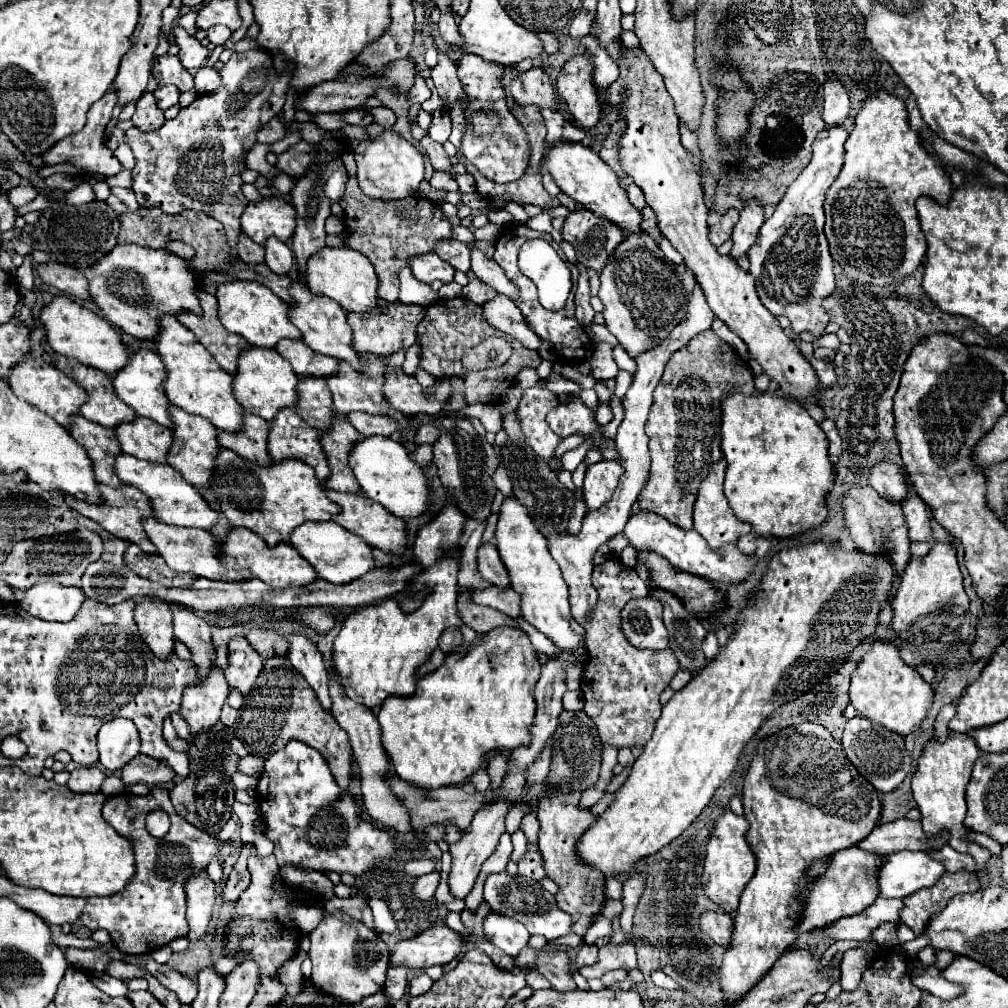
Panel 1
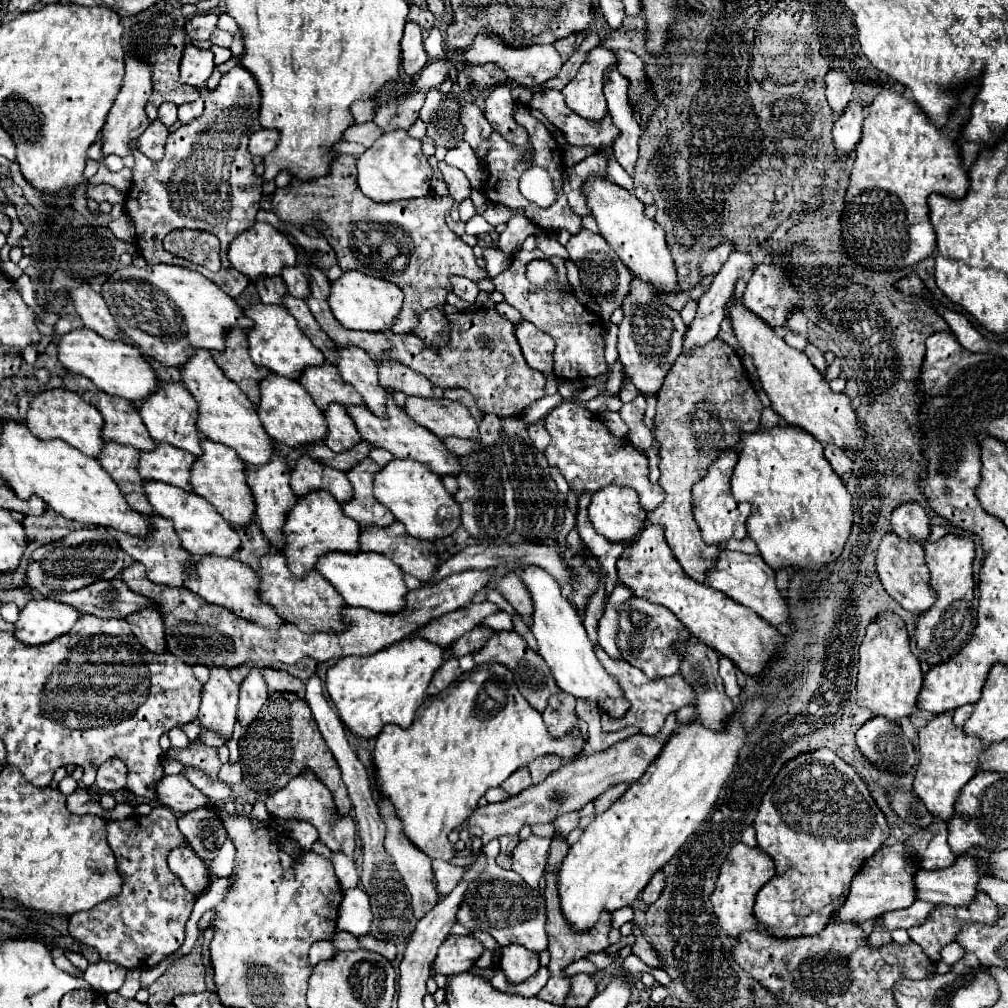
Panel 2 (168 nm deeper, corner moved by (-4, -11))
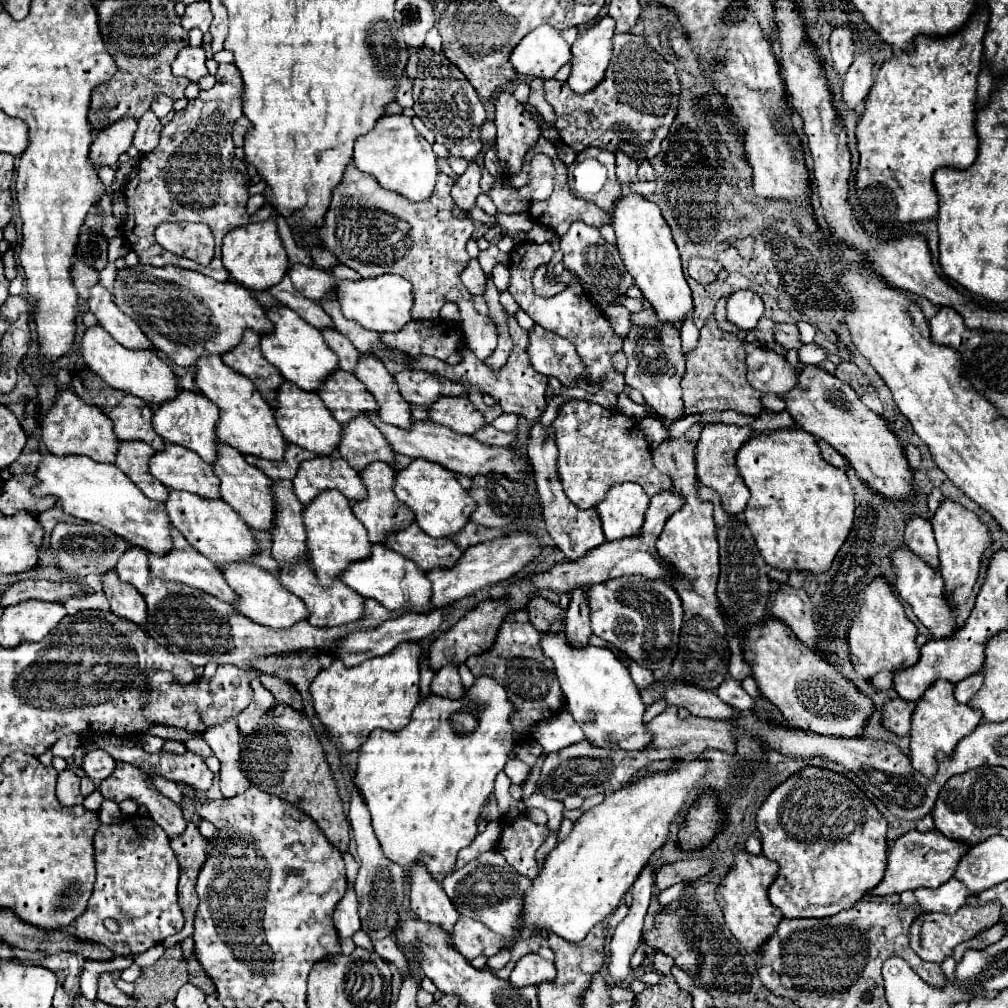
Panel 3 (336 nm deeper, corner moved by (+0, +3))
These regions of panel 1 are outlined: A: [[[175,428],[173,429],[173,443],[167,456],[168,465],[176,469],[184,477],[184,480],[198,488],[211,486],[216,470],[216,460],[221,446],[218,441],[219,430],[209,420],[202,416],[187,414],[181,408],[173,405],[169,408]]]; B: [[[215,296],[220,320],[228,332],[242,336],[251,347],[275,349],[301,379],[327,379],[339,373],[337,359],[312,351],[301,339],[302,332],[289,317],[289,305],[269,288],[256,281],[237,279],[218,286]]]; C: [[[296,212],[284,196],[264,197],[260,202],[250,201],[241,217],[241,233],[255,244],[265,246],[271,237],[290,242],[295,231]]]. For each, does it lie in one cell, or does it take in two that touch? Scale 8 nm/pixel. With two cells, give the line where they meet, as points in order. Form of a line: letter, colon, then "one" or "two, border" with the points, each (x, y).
A: one
B: two, border (300, 339), (284, 338), (275, 348)
C: one

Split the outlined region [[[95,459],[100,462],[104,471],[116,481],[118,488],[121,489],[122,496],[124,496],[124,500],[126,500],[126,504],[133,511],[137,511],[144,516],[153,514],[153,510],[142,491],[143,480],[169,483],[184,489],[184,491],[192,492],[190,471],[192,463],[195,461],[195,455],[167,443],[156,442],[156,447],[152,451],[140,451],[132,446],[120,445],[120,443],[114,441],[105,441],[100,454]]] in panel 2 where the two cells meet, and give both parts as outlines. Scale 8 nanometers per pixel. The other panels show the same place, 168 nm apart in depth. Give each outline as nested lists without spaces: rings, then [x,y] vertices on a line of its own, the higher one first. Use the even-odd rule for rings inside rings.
[[[105,441],[100,454],[95,459],[104,471],[116,481],[126,504],[138,513],[153,514],[152,506],[142,491],[142,477],[138,471],[140,450],[114,441]]]
[[[156,442],[152,451],[139,453],[138,471],[143,480],[155,480],[192,492],[190,471],[195,455],[167,443]]]

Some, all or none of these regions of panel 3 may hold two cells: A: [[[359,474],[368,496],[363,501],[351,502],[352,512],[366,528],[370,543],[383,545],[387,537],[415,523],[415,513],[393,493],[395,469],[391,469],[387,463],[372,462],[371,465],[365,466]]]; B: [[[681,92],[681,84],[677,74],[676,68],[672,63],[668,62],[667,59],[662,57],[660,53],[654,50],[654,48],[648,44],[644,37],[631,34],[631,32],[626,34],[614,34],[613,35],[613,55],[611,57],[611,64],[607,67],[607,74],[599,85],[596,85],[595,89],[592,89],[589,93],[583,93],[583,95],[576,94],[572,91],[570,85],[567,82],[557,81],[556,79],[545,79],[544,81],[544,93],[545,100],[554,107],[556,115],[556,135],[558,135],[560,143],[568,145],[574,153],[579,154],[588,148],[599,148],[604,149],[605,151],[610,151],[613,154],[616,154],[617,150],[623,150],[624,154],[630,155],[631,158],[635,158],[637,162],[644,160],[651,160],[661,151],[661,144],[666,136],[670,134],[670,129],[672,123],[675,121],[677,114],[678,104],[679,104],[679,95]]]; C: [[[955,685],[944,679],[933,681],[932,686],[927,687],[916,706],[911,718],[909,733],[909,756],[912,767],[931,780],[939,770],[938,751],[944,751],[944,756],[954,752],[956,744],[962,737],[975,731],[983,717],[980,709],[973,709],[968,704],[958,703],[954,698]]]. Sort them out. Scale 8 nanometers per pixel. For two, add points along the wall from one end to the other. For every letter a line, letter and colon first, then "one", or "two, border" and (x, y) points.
A: one
B: one
C: one

